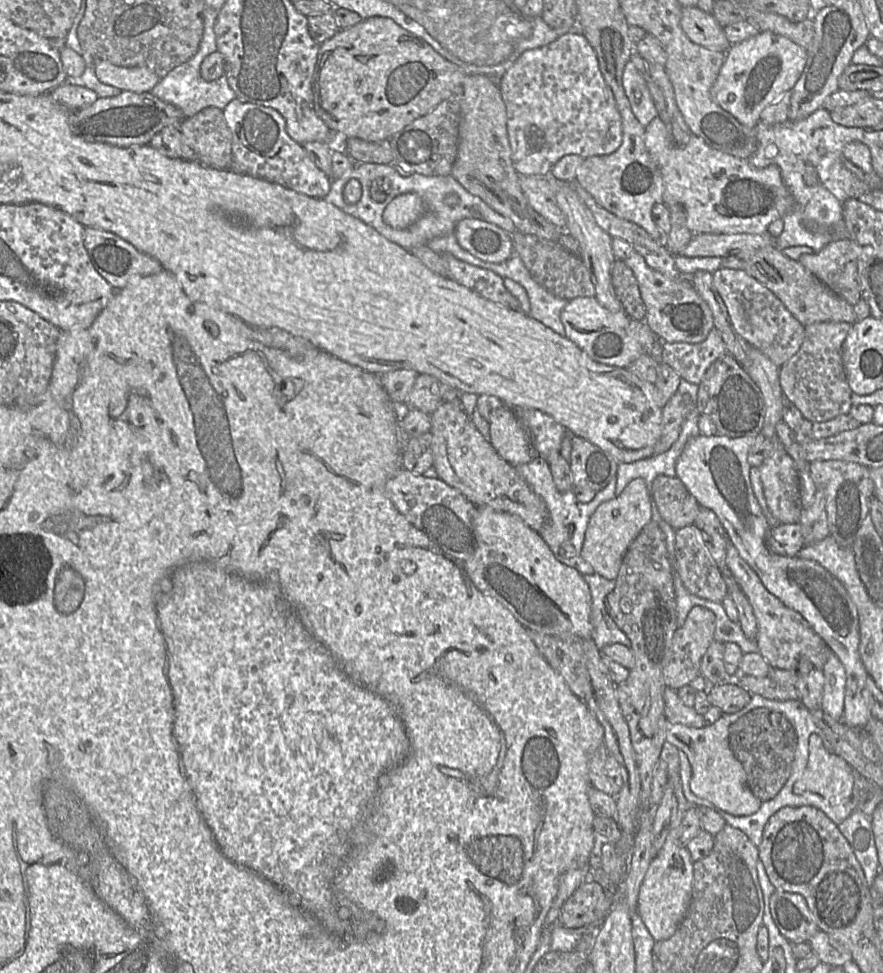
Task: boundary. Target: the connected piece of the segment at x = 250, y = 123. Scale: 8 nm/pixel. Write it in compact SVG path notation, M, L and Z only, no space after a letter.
M232 100L224 109L227 126L232 134L232 171L281 185L314 198L324 198L332 179L310 159L303 146L286 131L283 116L276 110Z

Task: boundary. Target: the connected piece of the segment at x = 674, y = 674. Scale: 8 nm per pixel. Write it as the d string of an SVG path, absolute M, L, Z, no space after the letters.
M694 606L689 611L684 624L678 627L674 633L669 658L663 668L663 680L666 687L677 691L700 675L701 660L713 641L714 631L714 614L704 607Z

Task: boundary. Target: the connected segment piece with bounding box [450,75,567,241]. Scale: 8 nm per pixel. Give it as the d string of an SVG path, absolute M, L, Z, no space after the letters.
M468 75L461 87L463 98L458 152L450 175L467 192L479 197L500 215L509 218L517 232L557 241L567 232L566 227L556 226L538 214L522 192L521 176L511 159L506 106L497 82L485 75Z

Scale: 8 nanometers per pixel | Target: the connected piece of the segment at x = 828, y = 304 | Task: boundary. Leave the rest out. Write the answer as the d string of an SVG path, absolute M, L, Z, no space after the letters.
M776 247L756 251L744 260L744 271L769 289L803 325L820 322L856 322L853 306L839 297L798 261L789 259Z

